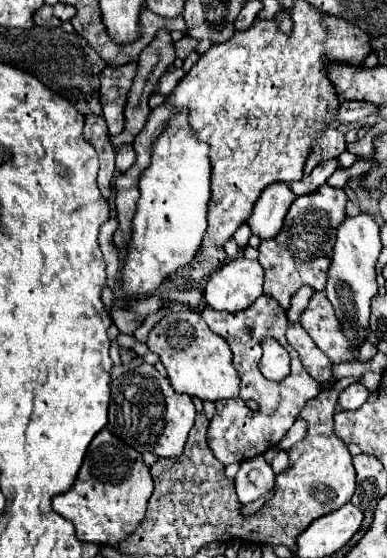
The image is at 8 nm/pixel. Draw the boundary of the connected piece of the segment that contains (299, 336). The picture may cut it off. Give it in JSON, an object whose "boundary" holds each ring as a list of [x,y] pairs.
{"boundary":[[[289,323],[287,341],[295,347],[305,371],[317,383],[327,383],[331,379],[331,361],[329,361],[329,357],[323,355],[323,351],[317,349],[313,339],[305,333],[305,329],[301,329],[299,323]]]}

